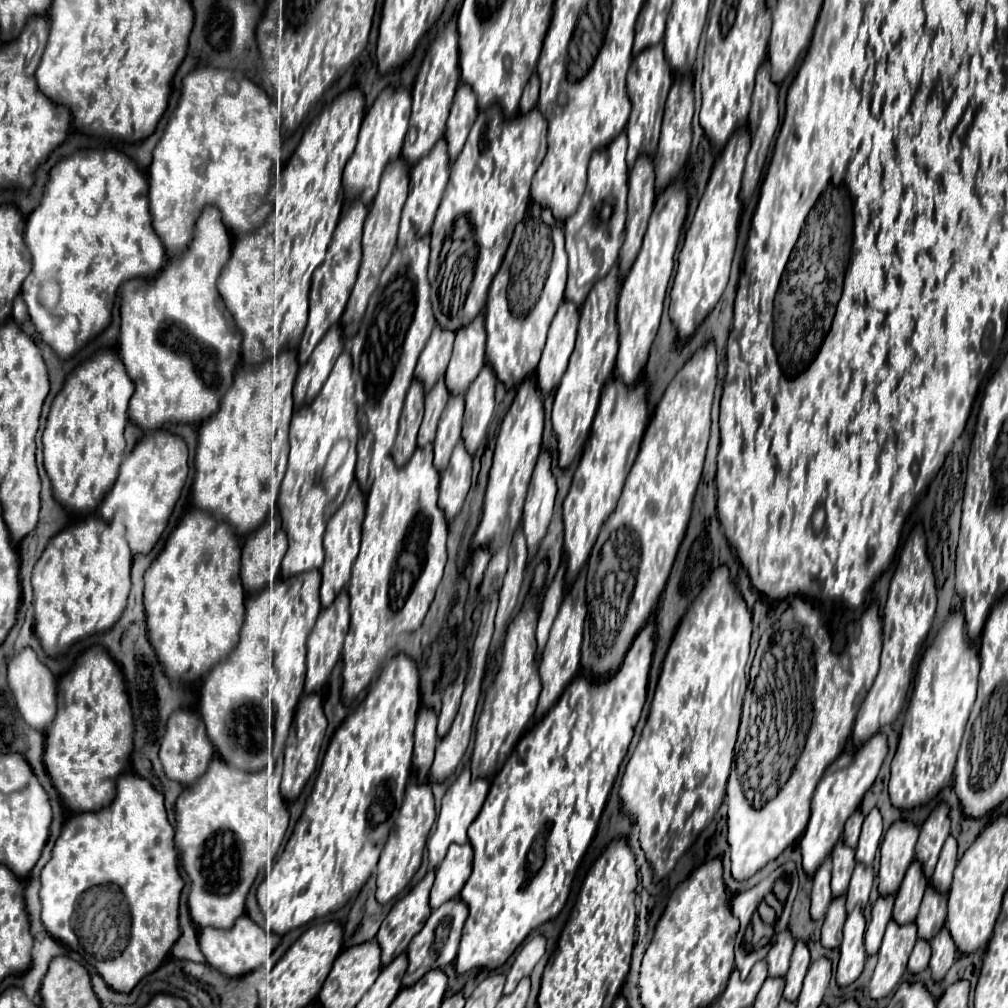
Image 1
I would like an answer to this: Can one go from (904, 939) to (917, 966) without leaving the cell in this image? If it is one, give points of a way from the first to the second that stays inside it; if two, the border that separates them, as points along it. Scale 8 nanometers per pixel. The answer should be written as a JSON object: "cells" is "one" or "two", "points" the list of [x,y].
{"cells":"two","points":[[907,970],[909,956],[912,954],[912,949],[914,948],[914,945],[916,944],[916,941],[919,938]]}

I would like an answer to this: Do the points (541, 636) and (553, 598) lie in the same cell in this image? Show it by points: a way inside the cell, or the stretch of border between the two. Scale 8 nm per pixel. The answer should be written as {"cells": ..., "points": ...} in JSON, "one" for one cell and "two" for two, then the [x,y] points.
{"cells":"one","points":[[548,617]]}

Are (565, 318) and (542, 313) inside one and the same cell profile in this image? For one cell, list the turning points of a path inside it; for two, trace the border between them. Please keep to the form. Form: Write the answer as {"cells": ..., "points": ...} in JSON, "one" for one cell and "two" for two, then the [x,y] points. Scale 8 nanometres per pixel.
{"cells":"two","points":[[533,374],[537,369],[537,364],[540,362],[540,357],[546,344],[551,320],[556,314],[557,308],[565,300]]}

